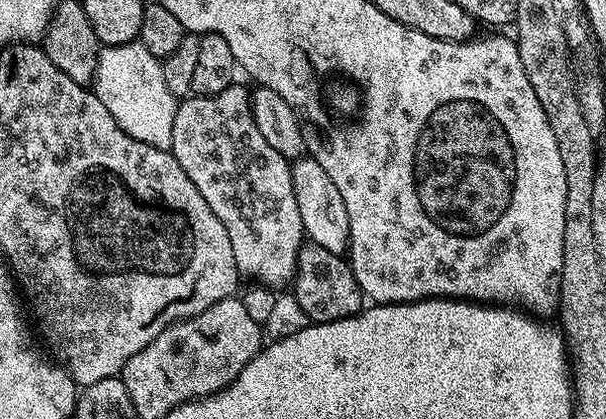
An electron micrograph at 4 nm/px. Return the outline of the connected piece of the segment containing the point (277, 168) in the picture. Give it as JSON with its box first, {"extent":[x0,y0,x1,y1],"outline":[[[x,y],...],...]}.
{"extent":[169,83,305,287],"outline":[[[236,83],[225,87],[225,91],[217,91],[217,95],[192,95],[180,100],[175,106],[173,143],[169,151],[177,163],[181,163],[181,171],[193,179],[193,187],[201,191],[213,215],[221,219],[240,274],[268,287],[290,286],[295,279],[297,255],[305,244],[301,211],[297,208],[297,195],[293,195],[293,177],[288,158],[273,151],[273,147],[269,147],[267,140],[261,136],[257,123],[253,123],[249,89],[242,83]]]}

